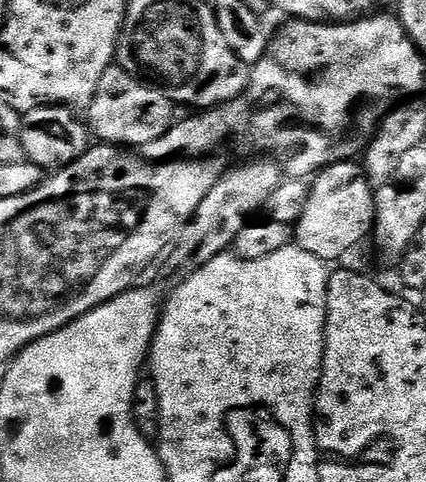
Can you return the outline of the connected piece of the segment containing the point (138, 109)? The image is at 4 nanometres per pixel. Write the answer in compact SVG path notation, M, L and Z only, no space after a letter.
M113 67L102 75L98 91L87 106L86 121L101 142L113 147L147 147L168 132L174 121L172 109L173 102L167 101L158 90L137 81L124 69Z

